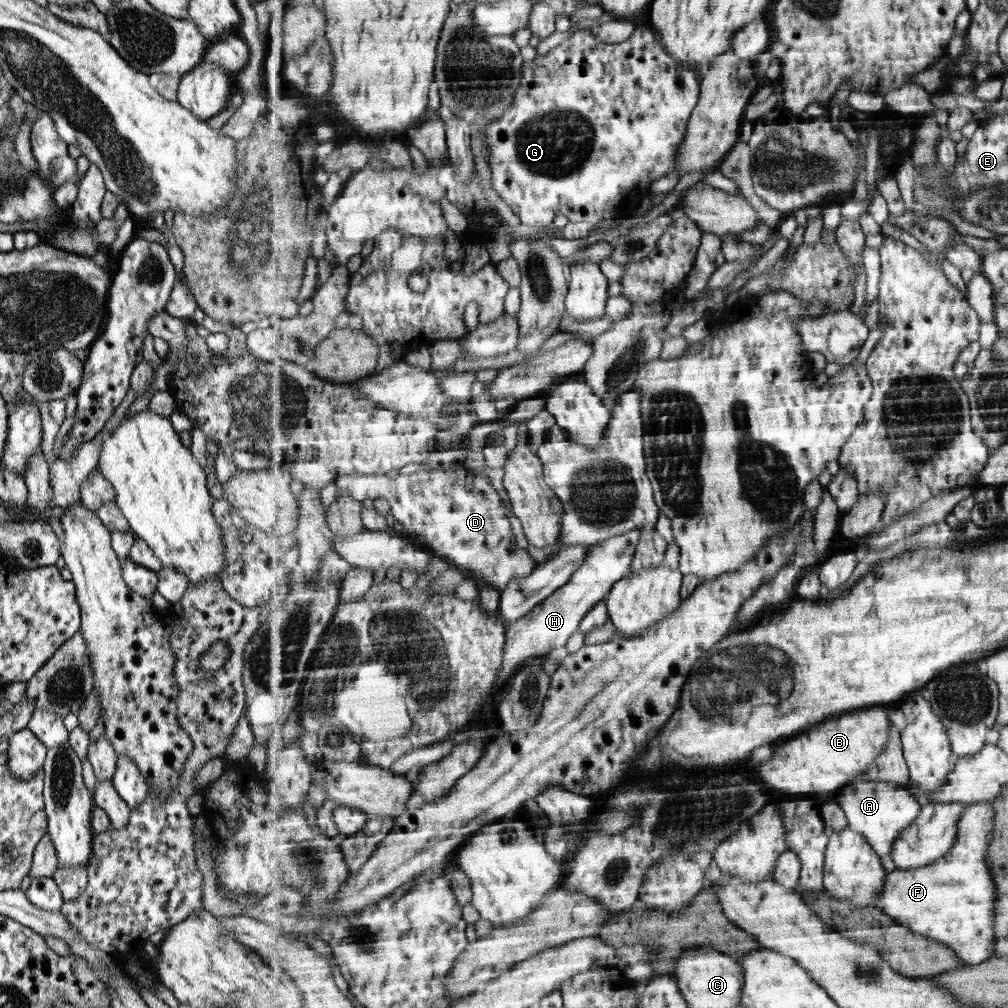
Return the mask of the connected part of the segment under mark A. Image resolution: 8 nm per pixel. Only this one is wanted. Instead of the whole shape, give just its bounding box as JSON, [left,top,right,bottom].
[833,774,922,856]

